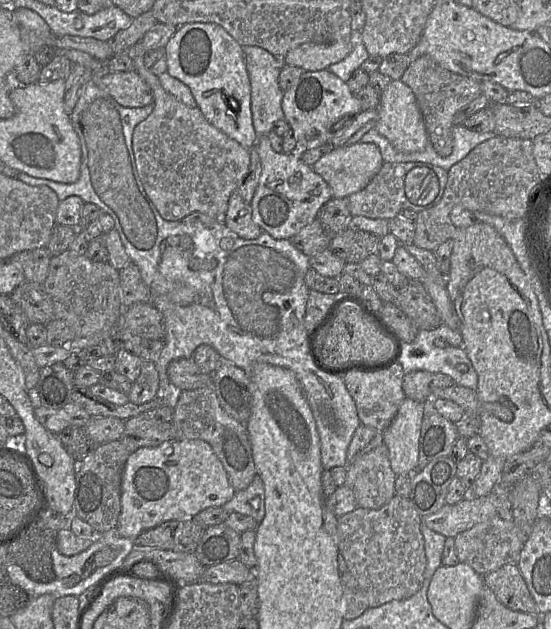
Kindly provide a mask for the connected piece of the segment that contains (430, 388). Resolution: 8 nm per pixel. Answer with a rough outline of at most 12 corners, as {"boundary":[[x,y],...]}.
{"boundary":[[418,370],[403,378],[405,397],[424,403],[454,385],[443,373]]}

